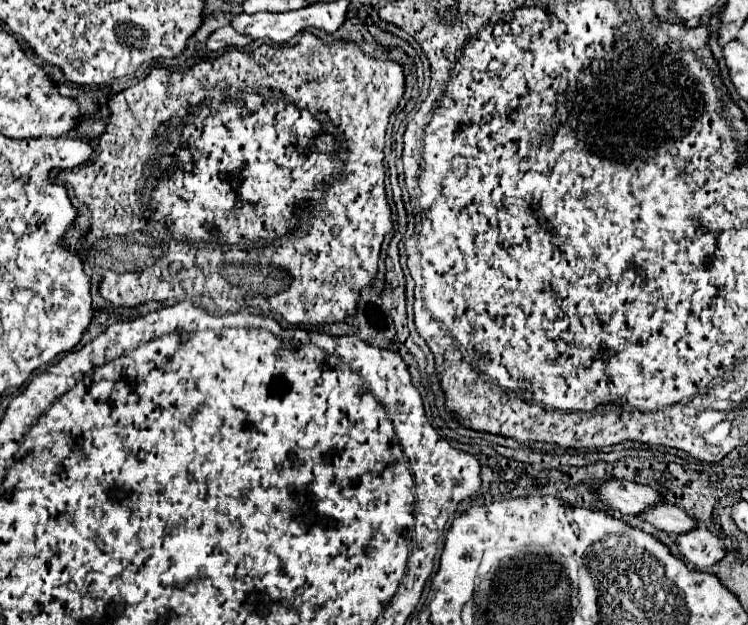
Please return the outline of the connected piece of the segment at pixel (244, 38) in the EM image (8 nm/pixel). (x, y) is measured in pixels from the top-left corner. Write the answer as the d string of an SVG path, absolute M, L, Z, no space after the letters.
M231 25L217 29L217 31L207 39L207 47L209 47L211 51L223 49L223 47L227 47L227 45L229 45L229 47L247 47L247 45L251 45L251 43L253 43L251 35L243 35L243 33L235 31Z

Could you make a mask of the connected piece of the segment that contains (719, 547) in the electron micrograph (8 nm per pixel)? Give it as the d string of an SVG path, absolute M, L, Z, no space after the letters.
M703 527L679 535L677 545L683 553L683 559L691 565L697 565L697 569L707 569L721 561L725 555L723 541Z

